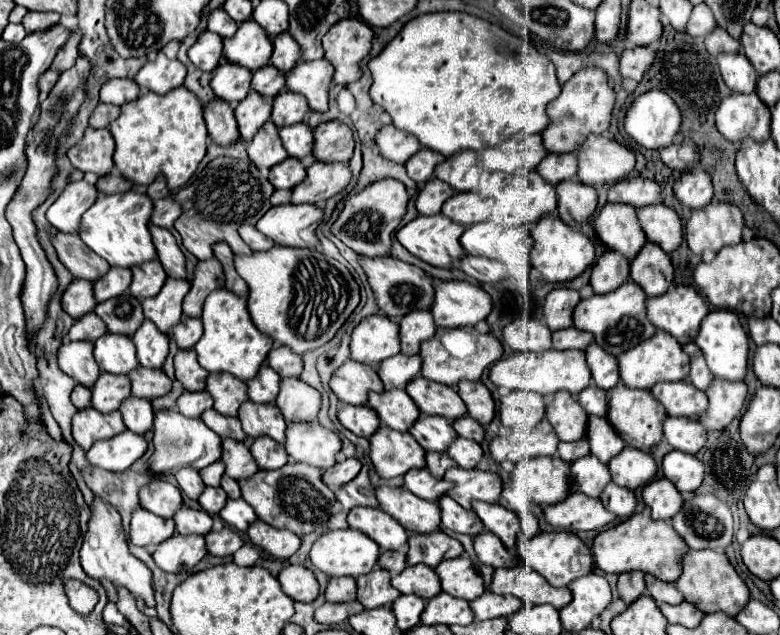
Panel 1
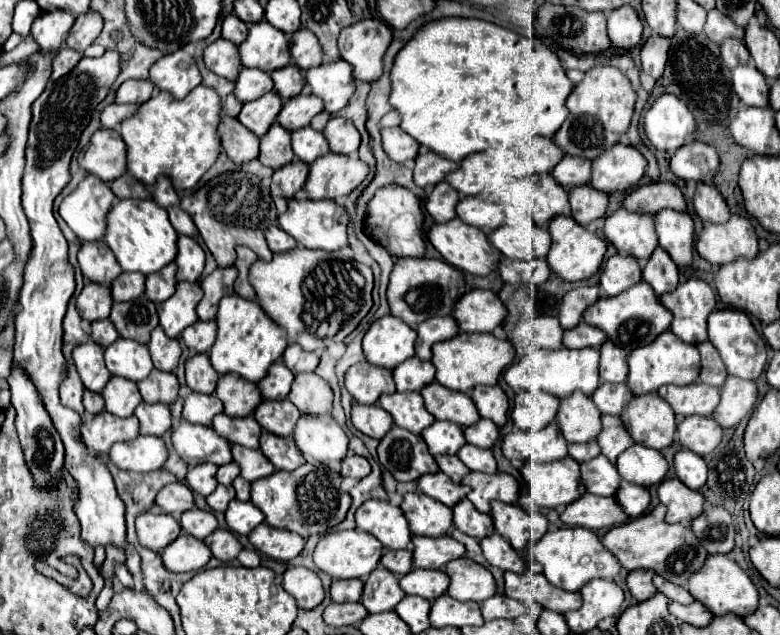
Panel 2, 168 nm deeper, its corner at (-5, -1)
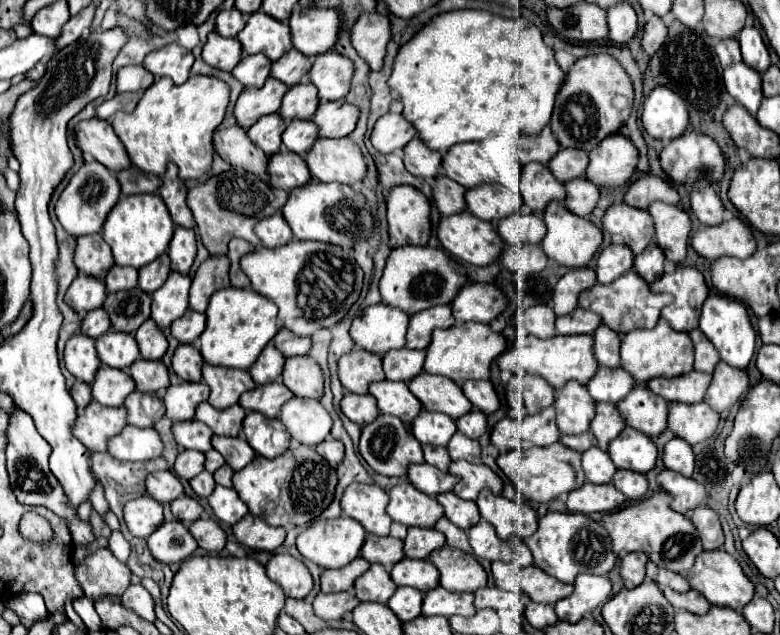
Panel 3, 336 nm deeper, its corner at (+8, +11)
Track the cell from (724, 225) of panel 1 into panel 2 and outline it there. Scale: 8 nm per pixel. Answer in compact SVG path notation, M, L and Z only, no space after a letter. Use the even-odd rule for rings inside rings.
M732 214L726 224L706 224L696 250L710 264L722 266L738 258L758 256L758 236L748 218Z

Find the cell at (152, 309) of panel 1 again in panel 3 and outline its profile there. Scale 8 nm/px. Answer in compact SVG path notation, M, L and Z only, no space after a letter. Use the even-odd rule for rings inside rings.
M171 272L165 284L151 294L151 318L159 328L169 328L173 320L181 318L187 310L187 296L191 278Z

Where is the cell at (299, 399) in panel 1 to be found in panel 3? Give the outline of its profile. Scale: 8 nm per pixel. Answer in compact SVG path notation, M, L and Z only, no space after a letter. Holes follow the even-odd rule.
M295 356L285 360L283 384L301 398L321 398L323 396L323 372L319 364L309 356Z

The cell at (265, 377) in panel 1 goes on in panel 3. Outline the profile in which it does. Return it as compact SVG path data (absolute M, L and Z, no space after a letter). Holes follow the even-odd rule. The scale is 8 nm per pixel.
M269 342L269 344L263 348L263 352L259 354L259 358L255 360L255 364L249 368L249 374L253 376L255 384L263 386L263 384L269 384L269 382L279 380L281 370L283 370L283 364L285 364L285 358L283 358L281 352L277 352L277 348L273 348L273 344Z

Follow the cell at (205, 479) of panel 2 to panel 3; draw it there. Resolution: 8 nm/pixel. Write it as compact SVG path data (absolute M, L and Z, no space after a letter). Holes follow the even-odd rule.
M181 450L177 460L175 460L175 474L179 478L185 478L185 480L191 480L195 478L203 468L205 464L205 454L203 452L197 452L197 450Z

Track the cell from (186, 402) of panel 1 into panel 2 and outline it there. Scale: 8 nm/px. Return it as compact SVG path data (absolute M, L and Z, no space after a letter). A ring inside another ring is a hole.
M190 392L184 398L184 410L182 418L190 424L204 424L210 426L212 418L222 412L222 402L218 400L216 394L198 394Z

